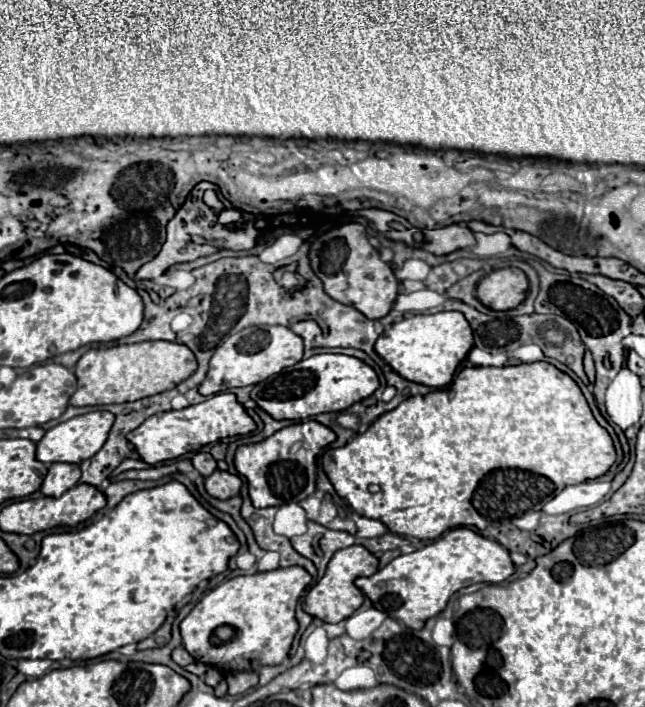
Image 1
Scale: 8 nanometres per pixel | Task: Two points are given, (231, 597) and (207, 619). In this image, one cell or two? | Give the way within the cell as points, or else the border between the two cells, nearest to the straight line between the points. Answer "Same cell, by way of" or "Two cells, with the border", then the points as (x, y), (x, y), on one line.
Same cell, by way of (214, 621)

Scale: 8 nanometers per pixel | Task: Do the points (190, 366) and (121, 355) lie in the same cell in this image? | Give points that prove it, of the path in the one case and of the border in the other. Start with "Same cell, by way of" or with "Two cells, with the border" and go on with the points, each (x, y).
Same cell, by way of (168, 358)

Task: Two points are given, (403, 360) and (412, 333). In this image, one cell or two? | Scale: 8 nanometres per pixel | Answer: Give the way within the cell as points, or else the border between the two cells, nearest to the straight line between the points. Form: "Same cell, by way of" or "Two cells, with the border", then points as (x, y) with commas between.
Same cell, by way of (420, 340)

